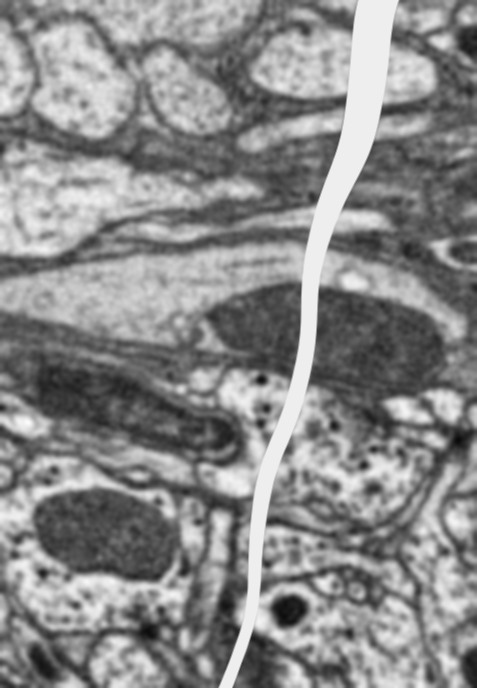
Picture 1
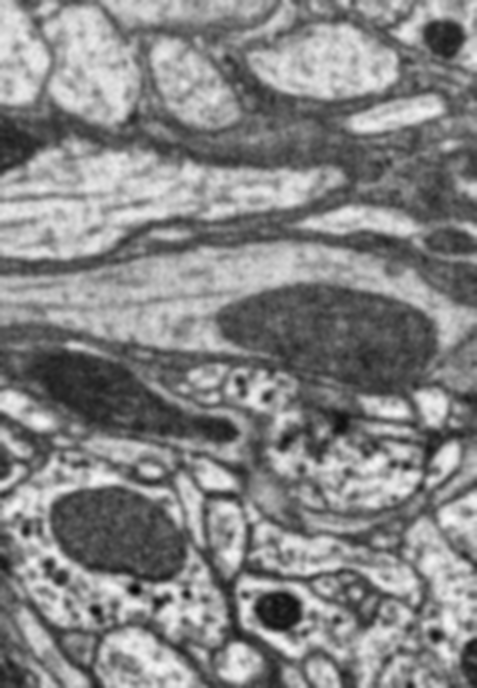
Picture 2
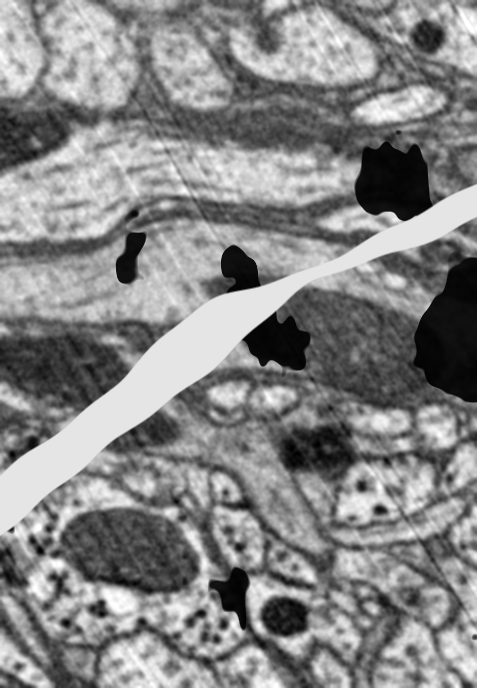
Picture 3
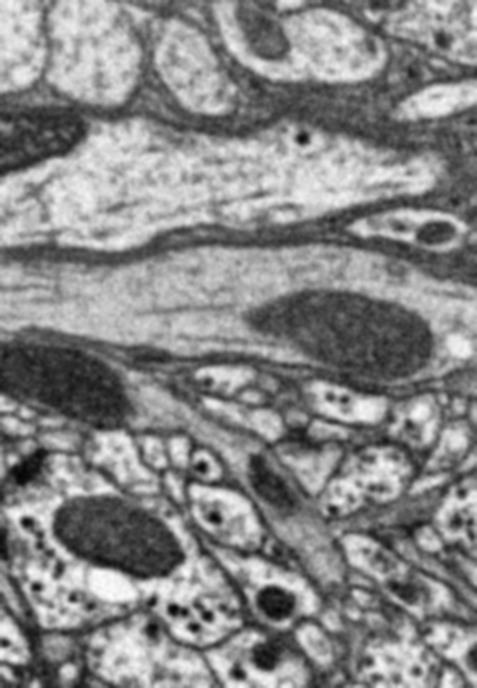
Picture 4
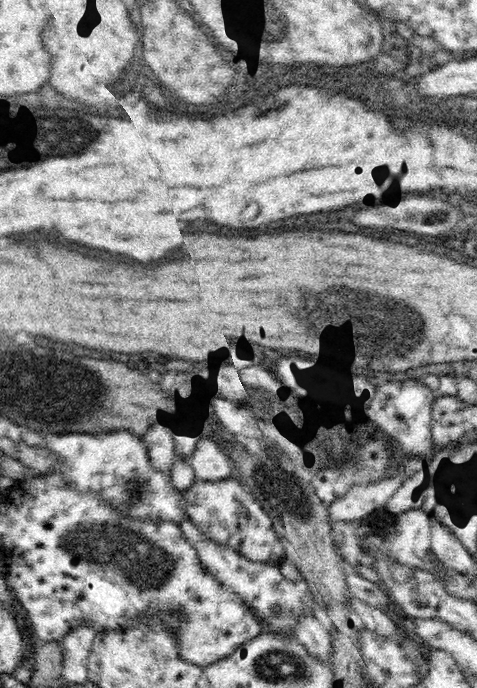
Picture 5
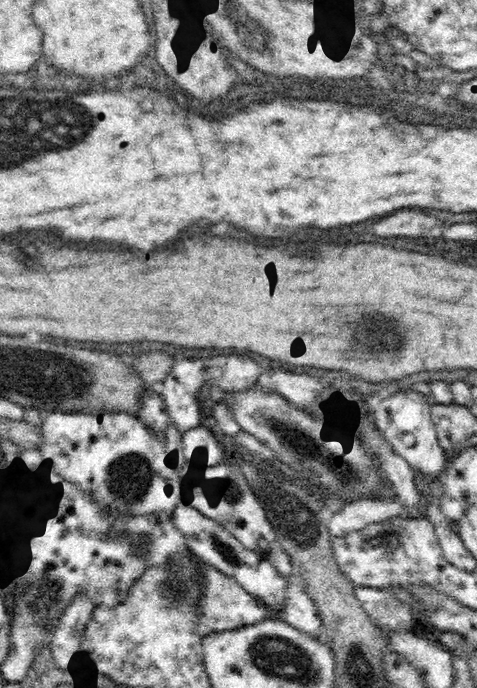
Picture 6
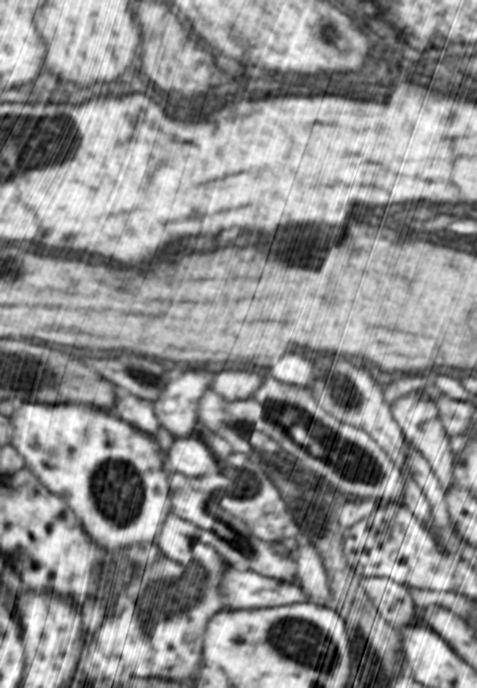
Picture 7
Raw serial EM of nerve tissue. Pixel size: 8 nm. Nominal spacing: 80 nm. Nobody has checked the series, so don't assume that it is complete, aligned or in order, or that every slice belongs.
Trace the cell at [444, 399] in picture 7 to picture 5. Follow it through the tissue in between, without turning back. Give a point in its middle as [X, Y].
[450, 418]

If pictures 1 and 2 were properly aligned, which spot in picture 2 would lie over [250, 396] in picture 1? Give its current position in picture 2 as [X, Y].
[255, 393]

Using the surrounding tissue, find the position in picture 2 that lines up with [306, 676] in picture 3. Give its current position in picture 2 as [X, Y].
[297, 666]

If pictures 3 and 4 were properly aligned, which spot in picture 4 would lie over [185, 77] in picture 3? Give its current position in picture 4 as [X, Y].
[187, 83]

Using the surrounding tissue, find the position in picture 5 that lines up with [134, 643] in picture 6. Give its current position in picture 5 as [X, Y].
[137, 664]

